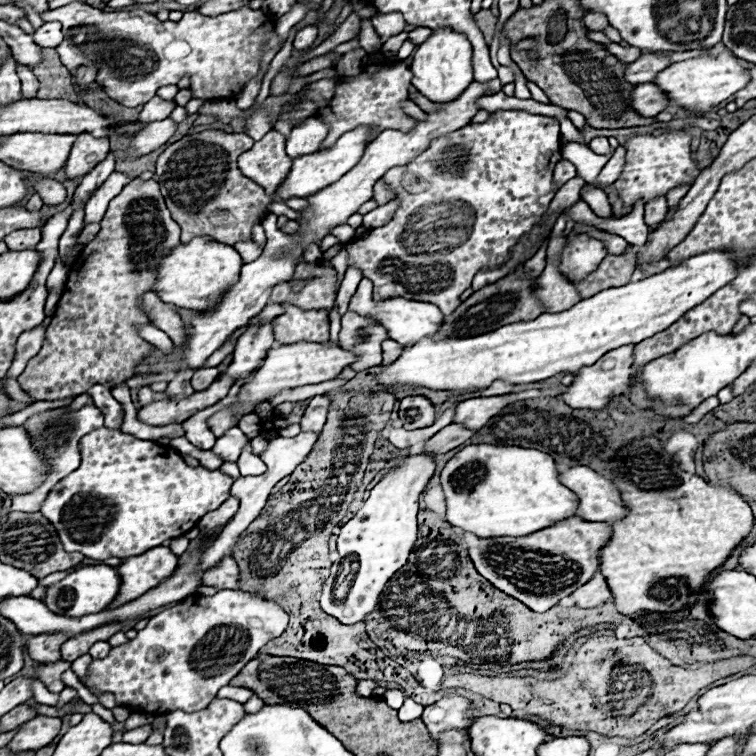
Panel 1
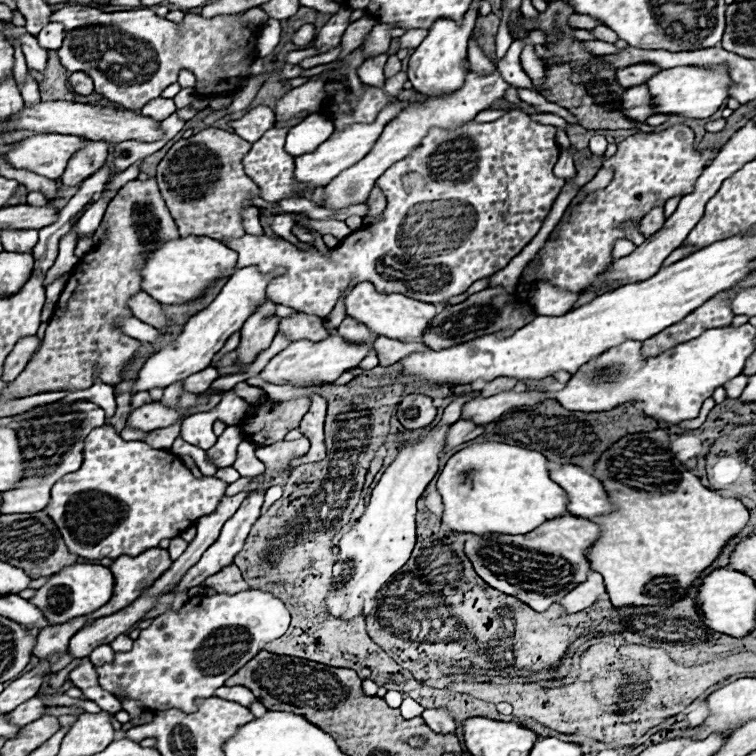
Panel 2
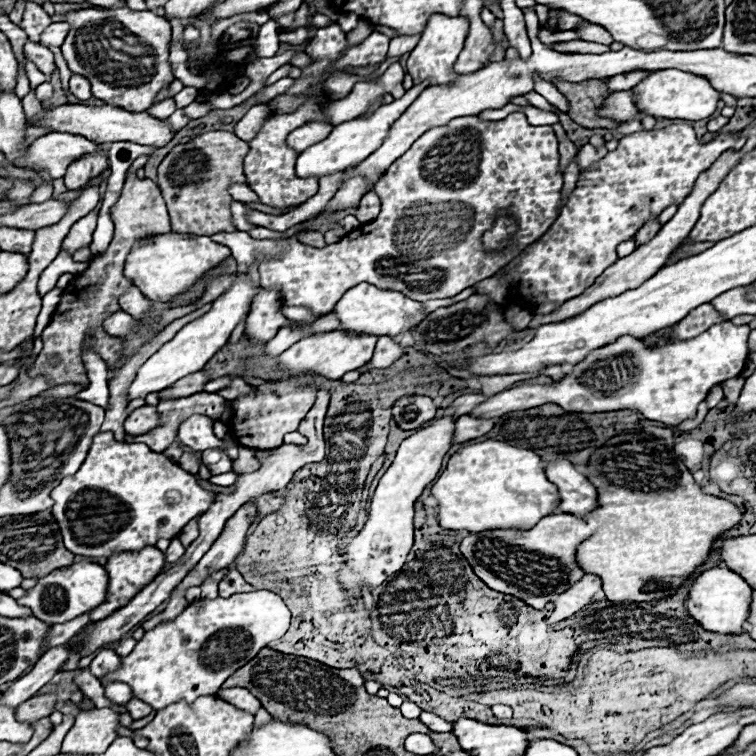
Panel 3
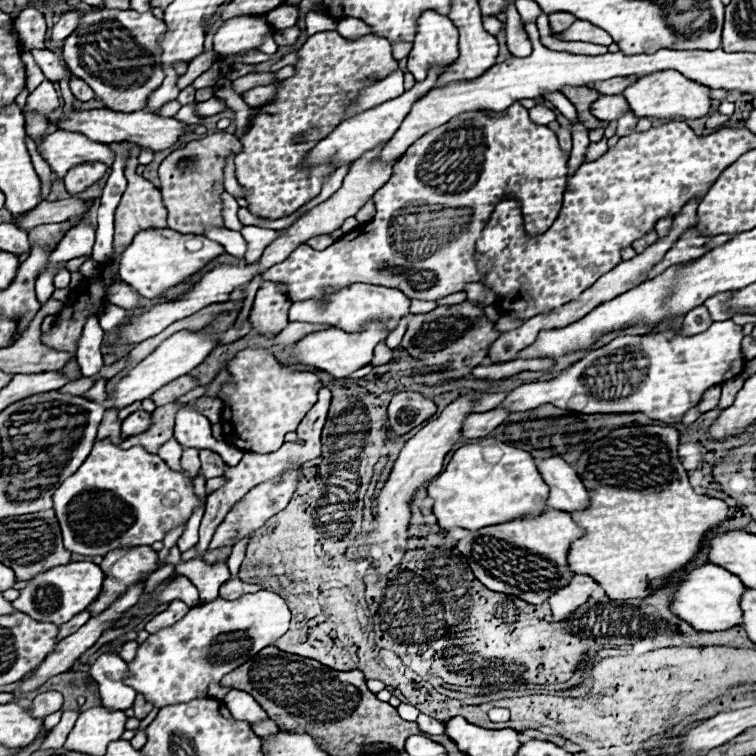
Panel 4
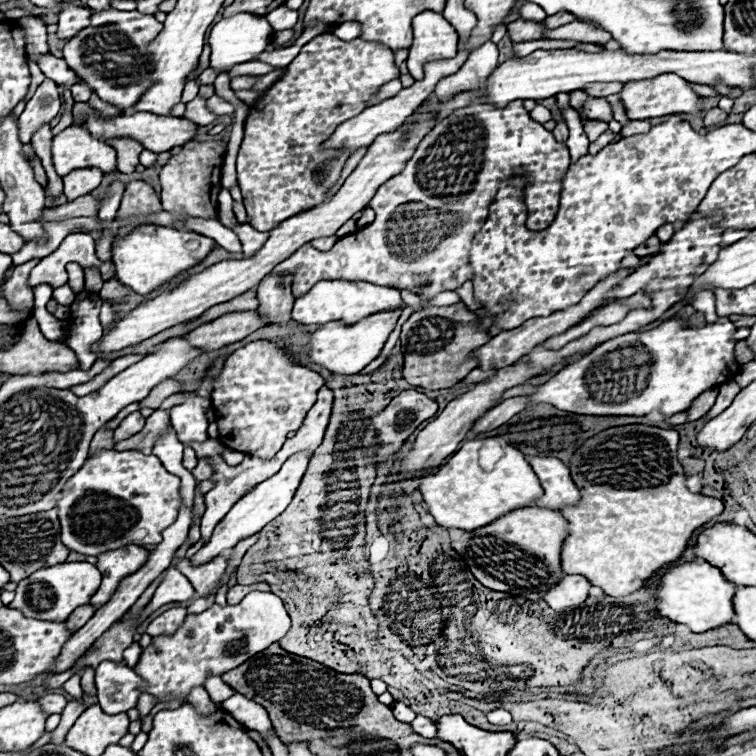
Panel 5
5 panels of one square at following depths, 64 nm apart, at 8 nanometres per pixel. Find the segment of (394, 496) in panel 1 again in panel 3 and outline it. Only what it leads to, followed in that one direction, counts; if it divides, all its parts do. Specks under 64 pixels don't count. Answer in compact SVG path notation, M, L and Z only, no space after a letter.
M446 408L440 420L434 420L430 426L406 438L400 444L394 462L390 464L386 474L380 478L370 502L366 524L356 536L348 538L348 544L346 544L346 558L352 558L352 562L350 560L346 562L348 566L342 572L340 582L348 600L356 600L358 592L366 592L370 588L380 586L404 566L406 556L410 554L410 548L414 544L412 504L422 494L422 490L438 476L442 468L442 458L452 446L454 420L450 416L452 416L452 410Z

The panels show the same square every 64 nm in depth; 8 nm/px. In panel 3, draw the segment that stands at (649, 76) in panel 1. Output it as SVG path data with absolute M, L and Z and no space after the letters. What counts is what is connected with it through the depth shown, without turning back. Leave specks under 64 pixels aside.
M636 70L636 72L624 72L624 74L616 74L608 80L608 88L612 92L620 92L620 90L630 90L634 88L638 82L642 82L646 76L650 76L648 70Z

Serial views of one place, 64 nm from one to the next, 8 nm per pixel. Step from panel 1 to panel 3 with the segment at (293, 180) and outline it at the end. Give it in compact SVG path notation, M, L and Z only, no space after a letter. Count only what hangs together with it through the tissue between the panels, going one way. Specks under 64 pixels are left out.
M422 82L418 86L412 86L402 98L398 100L392 100L390 104L382 104L372 116L368 118L354 118L354 120L348 120L348 122L342 122L338 126L334 126L334 130L330 132L330 136L314 146L310 146L308 150L304 150L300 156L298 156L298 162L296 162L296 174L300 178L324 178L324 176L332 176L344 168L350 168L350 166L356 166L360 164L360 160L364 160L368 154L372 154L384 140L384 136L388 134L390 126L400 118L400 114L408 108L408 104L412 104L412 100L416 100L416 96L428 88L428 82Z

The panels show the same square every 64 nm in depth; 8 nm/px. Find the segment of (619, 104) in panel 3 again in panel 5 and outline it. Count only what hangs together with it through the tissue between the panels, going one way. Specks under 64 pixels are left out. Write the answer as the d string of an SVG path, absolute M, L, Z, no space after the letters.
M588 100L588 104L584 104L582 114L590 120L602 120L602 122L610 122L612 120L612 106L608 100Z

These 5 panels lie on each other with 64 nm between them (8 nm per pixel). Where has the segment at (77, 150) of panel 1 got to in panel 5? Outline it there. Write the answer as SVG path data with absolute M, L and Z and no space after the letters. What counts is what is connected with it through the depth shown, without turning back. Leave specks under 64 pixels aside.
M80 168L72 170L68 176L64 176L64 194L68 200L76 200L78 196L90 194L98 184L102 182L104 172L100 168Z

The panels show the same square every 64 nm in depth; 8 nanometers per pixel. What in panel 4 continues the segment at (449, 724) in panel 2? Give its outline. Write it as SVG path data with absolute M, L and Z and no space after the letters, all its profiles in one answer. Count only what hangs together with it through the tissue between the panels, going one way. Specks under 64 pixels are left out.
M420 714L416 722L418 722L420 730L422 730L424 734L428 734L428 736L432 736L432 734L442 734L442 732L446 730L444 722L440 722L440 720L436 720L436 718L430 718L430 716L426 716L426 714Z

